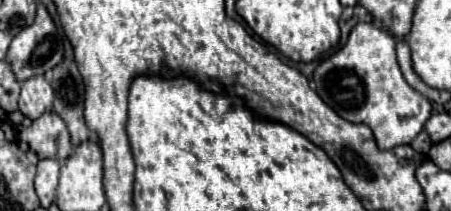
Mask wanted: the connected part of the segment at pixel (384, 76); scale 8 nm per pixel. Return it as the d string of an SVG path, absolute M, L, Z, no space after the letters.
M357 24L349 34L347 44L315 68L313 82L323 102L341 118L367 124L381 150L411 144L433 112L431 102L415 92L403 78L395 54L395 38L375 24Z

